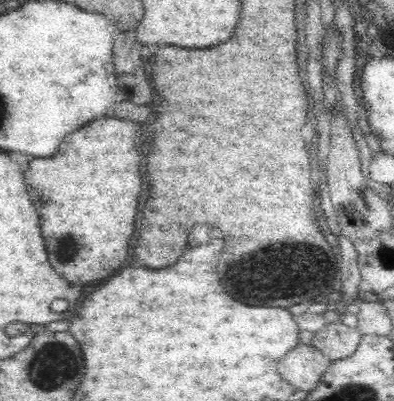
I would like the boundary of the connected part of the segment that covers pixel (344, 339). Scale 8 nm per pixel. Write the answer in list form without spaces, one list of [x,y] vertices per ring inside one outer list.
[[[334,321],[323,327],[312,338],[312,346],[316,347],[330,362],[351,357],[361,343],[362,333]]]

